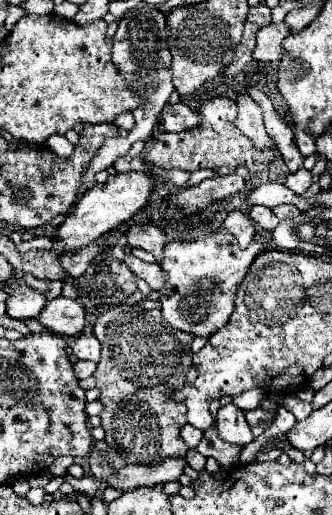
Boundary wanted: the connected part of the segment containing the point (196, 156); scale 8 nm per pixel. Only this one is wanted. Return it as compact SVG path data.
M214 97L204 101L198 107L198 115L202 117L202 125L196 125L194 129L182 133L162 133L148 151L148 155L144 157L144 163L152 163L162 169L184 169L184 171L212 169L216 175L230 175L240 165L248 167L250 173L260 173L280 155L274 141L270 149L260 151L246 135L240 133L240 129L234 125L238 107L236 101L228 97Z

